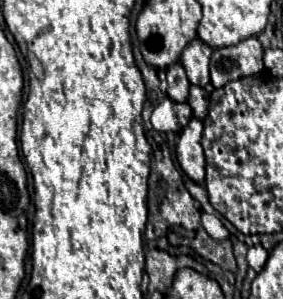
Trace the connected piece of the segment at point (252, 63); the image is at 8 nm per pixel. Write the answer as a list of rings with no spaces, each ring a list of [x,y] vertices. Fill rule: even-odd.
[[[249,36],[239,44],[215,48],[209,70],[211,70],[211,84],[215,88],[225,86],[229,80],[261,72],[263,70],[261,42],[255,36]]]

